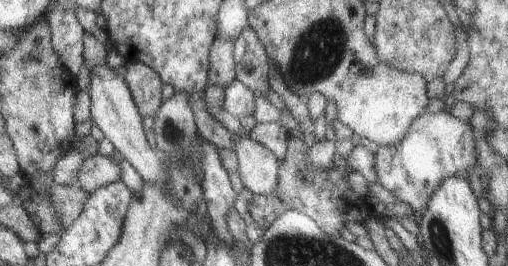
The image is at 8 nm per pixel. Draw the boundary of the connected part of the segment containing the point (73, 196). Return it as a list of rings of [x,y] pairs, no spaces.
[[[54,183],[49,192],[50,199],[52,199],[54,207],[57,208],[60,225],[64,230],[68,229],[82,215],[90,195],[82,189],[70,187],[70,184],[60,185]]]

